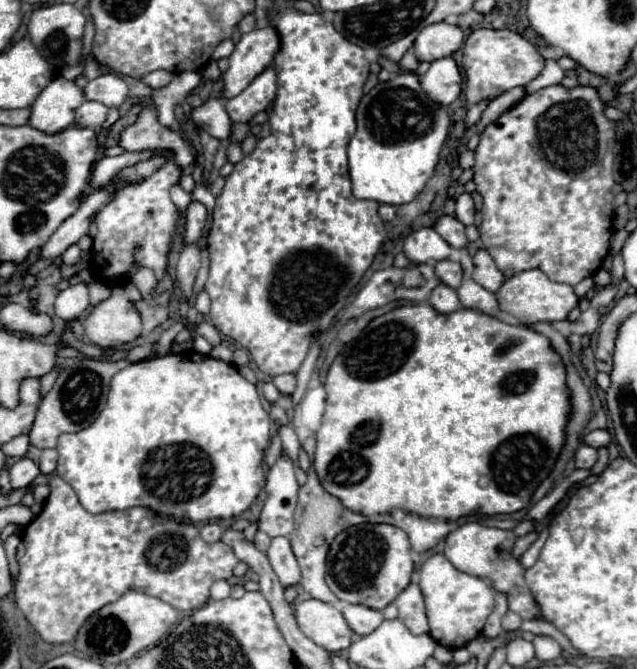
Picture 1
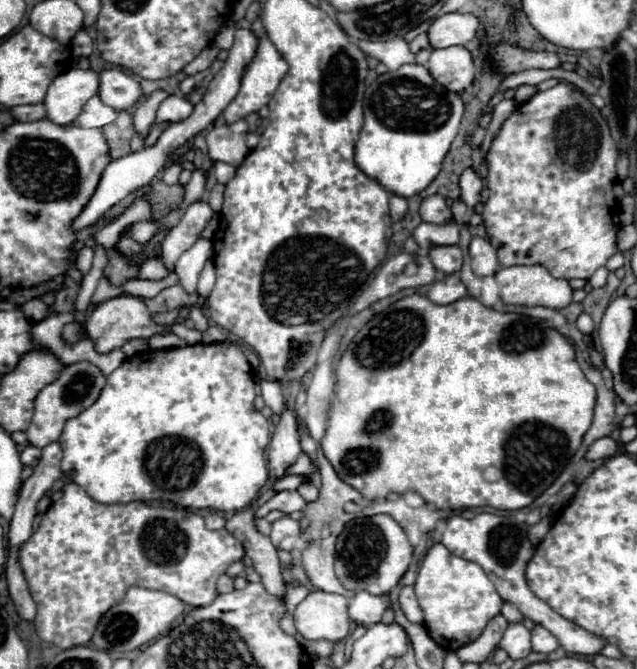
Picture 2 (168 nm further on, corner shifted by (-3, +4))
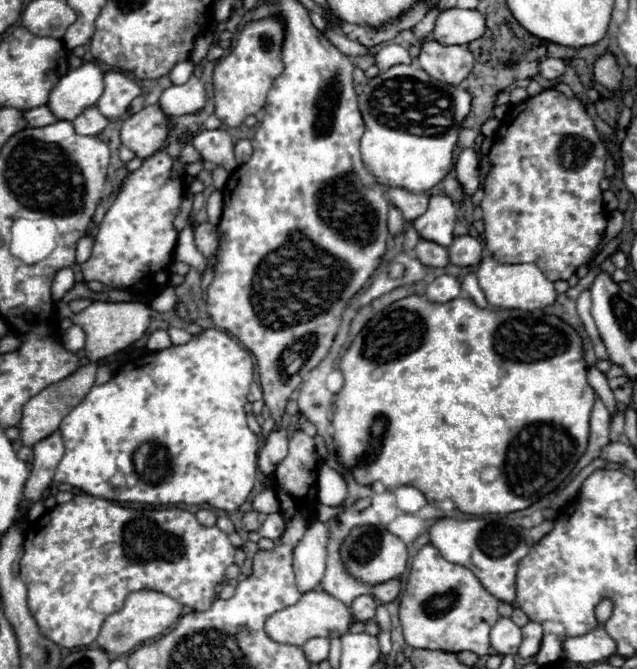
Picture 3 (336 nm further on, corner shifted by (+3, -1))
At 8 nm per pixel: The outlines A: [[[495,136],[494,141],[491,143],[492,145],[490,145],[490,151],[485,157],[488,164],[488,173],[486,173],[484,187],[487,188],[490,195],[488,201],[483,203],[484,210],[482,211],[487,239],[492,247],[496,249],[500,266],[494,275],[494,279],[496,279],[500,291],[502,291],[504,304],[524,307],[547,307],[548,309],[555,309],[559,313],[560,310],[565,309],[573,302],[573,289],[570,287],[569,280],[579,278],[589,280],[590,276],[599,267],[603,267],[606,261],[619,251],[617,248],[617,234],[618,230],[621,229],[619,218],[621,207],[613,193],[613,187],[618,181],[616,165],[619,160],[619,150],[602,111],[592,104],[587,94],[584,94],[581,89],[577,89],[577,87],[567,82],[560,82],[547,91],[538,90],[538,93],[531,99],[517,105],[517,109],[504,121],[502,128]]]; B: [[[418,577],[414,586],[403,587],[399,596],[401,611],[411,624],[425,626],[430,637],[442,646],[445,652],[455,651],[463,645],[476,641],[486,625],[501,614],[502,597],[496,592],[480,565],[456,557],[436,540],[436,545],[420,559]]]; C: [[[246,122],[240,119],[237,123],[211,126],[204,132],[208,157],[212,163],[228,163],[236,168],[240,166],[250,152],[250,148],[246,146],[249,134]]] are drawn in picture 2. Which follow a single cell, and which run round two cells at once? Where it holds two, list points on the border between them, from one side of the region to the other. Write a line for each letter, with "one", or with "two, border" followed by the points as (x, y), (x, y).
A: two, border (500, 267), (514, 264), (541, 264), (552, 275), (568, 280)
B: two, border (413, 586), (415, 597), (421, 606), (425, 625)
C: one

